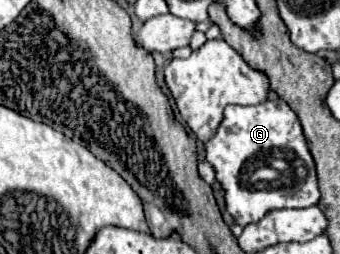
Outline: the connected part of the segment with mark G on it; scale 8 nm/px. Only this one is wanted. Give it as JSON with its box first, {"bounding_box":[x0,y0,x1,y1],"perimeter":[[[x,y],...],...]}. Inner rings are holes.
{"bounding_box":[205,98,321,226],"perimeter":[[[281,98],[267,100],[257,106],[227,106],[219,132],[205,144],[205,148],[207,162],[211,162],[217,170],[217,180],[225,190],[227,212],[239,226],[257,222],[277,208],[315,206],[321,198],[315,162],[307,148],[299,118]],[[257,158],[263,158],[267,168],[273,168],[271,160],[275,162],[277,178],[269,180],[265,188],[257,188]]]}

